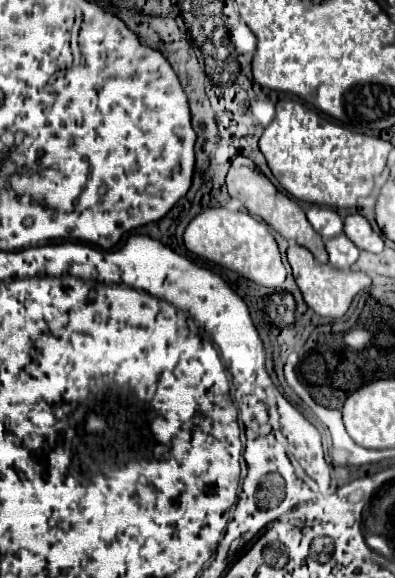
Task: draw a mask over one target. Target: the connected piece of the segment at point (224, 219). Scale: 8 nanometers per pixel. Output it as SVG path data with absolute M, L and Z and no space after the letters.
M208 208L200 212L184 232L184 246L194 256L234 270L260 286L278 288L286 278L286 268L280 260L274 236L260 220L252 218L248 212L232 212L226 208Z

